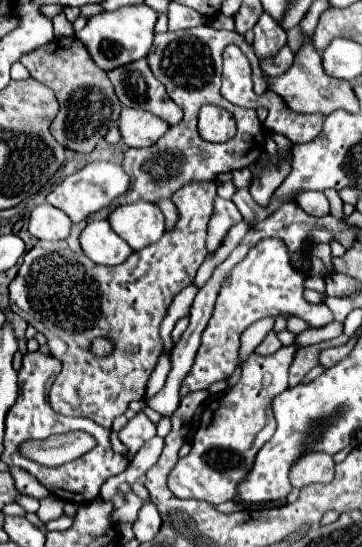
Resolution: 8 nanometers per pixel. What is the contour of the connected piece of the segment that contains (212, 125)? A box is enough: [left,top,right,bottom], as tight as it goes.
[199,106,235,142]

